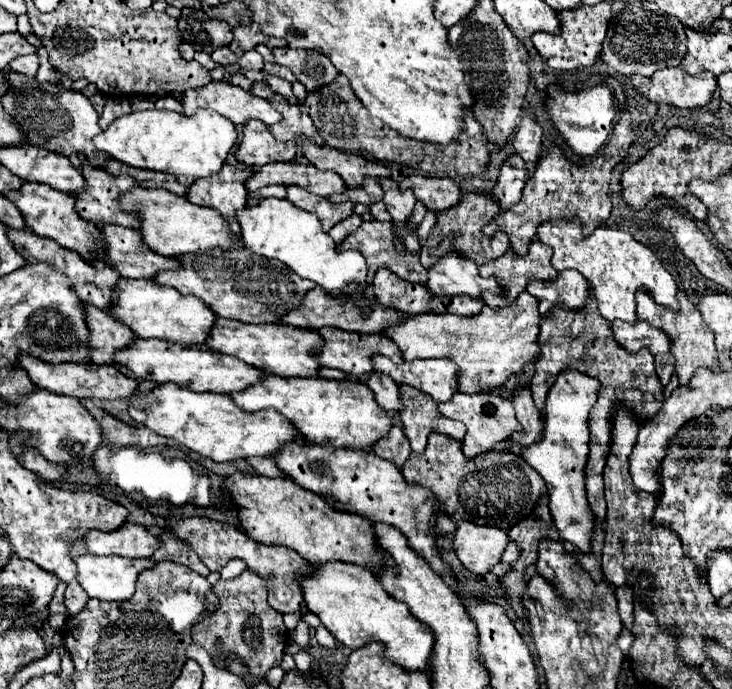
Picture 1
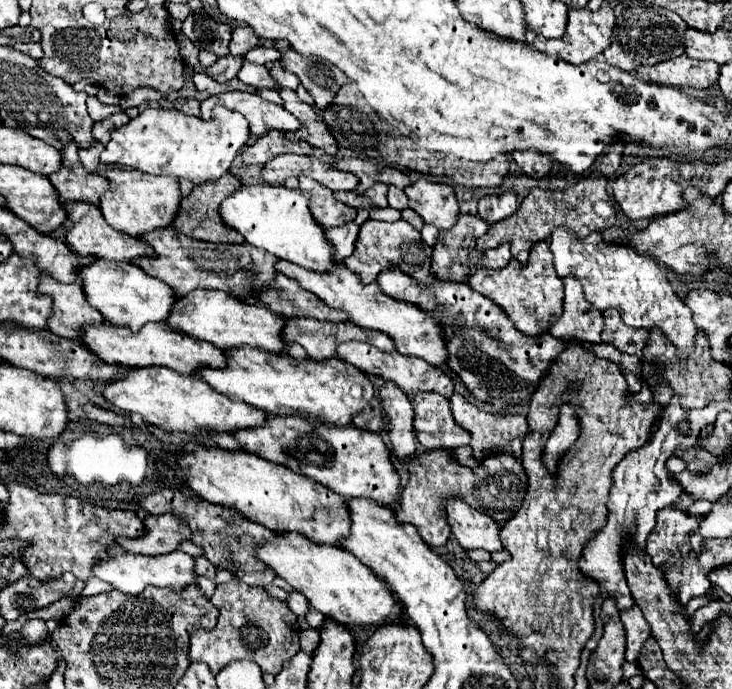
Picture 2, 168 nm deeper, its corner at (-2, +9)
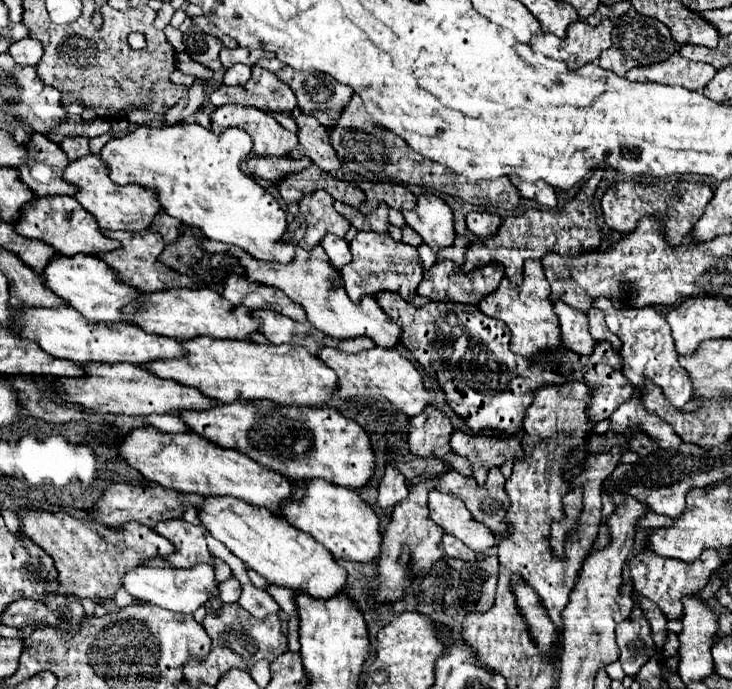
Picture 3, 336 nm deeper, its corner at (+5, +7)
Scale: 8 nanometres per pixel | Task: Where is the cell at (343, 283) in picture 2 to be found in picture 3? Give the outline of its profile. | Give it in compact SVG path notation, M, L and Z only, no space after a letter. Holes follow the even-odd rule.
M205 239L205 251L209 251L209 253L229 251L231 255L239 257L239 263L247 269L247 279L281 289L287 297L291 297L293 301L303 305L303 309L307 313L307 321L313 327L317 327L319 331L331 335L331 337L349 339L349 337L357 337L357 335L367 335L375 341L375 345L381 345L387 349L403 347L399 325L395 321L391 321L391 317L379 307L375 297L365 295L361 299L361 303L353 303L349 299L349 295L345 293L345 287L341 283L339 269L331 265L331 261L321 245L315 245L311 251L297 247L297 259L291 265L259 261L259 259L251 257L249 253L243 253L241 249L235 249L231 245L227 247L227 245L211 241L211 239Z

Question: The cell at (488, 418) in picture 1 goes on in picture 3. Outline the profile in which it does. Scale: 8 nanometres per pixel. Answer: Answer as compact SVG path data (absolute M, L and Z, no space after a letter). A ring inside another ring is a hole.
M457 429L451 433L451 447L455 453L469 457L473 477L479 485L485 485L491 467L501 467L507 459L525 455L517 435L467 435Z

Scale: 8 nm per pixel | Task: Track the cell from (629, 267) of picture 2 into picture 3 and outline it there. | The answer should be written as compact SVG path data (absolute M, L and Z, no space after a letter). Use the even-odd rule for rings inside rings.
M607 297L595 299L593 307L599 307L605 313L609 313L609 317L605 317L607 327L611 329L611 333L615 333L623 341L623 347L621 347L623 375L635 387L643 387L643 379L649 377L655 385L659 385L663 389L665 397L677 409L683 409L683 405L687 401L691 401L691 397L693 397L693 387L691 387L691 377L689 377L687 369L683 369L679 365L679 353L675 351L671 329L667 325L665 313L659 307L655 307L655 305L633 307L633 305L625 303L621 307L615 307L611 303L611 299L607 299ZM611 313L613 313L613 317L611 317Z

